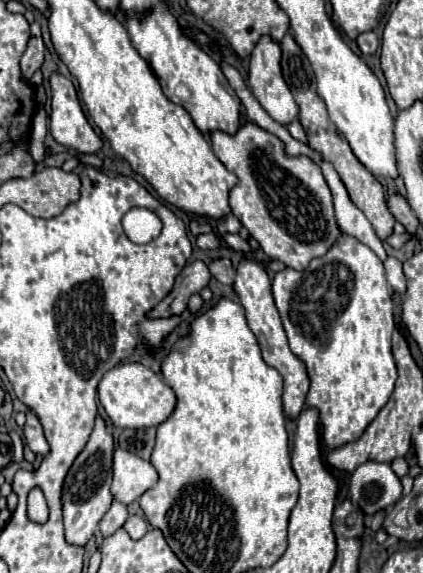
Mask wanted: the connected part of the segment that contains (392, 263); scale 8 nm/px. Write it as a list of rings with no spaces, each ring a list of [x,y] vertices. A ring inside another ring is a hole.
[[[387,257],[387,261],[383,261],[383,265],[385,265],[387,281],[393,287],[393,291],[405,293],[405,277],[403,277],[403,269],[401,269],[401,261],[395,257]]]

